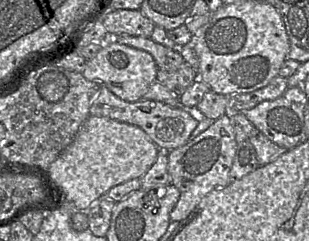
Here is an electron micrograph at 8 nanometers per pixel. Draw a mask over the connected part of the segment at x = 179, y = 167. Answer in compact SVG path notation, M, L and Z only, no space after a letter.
M226 114L185 145L168 152L168 171L171 183L180 191L180 197L170 213L172 221L182 221L212 190L230 183L229 172L236 154L237 142L230 117Z

